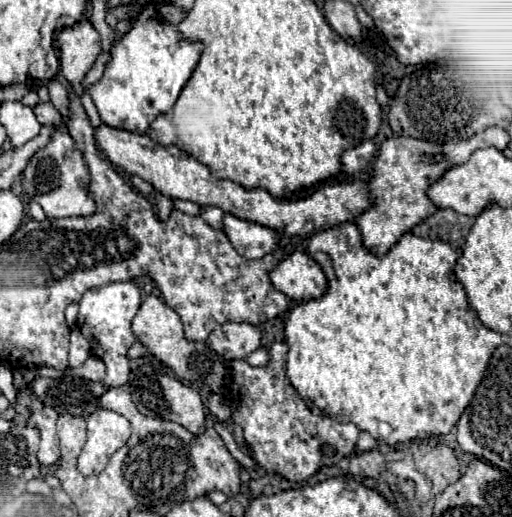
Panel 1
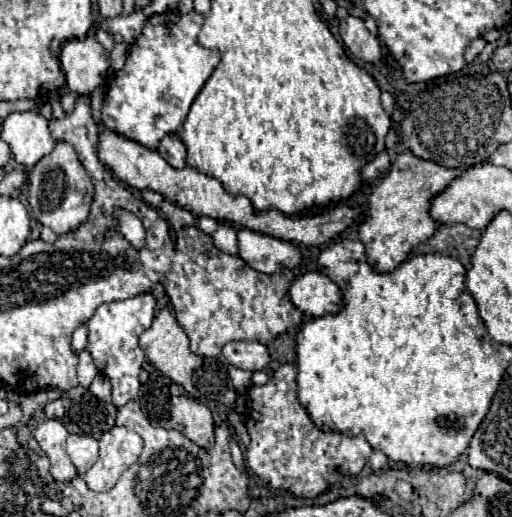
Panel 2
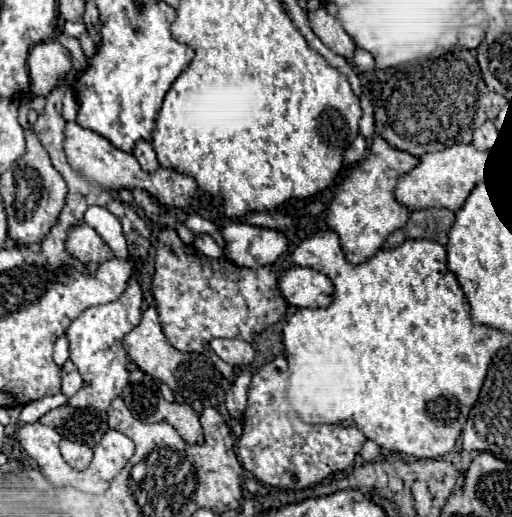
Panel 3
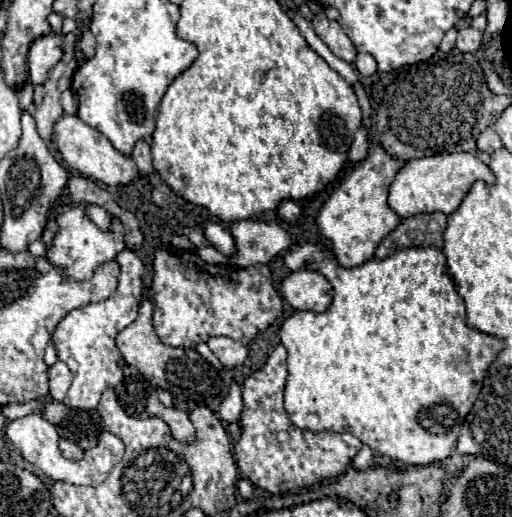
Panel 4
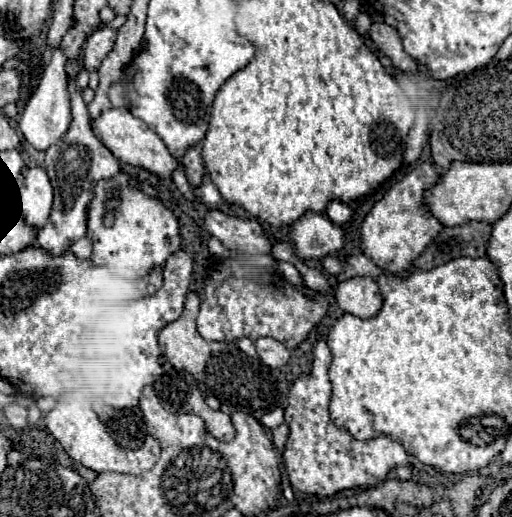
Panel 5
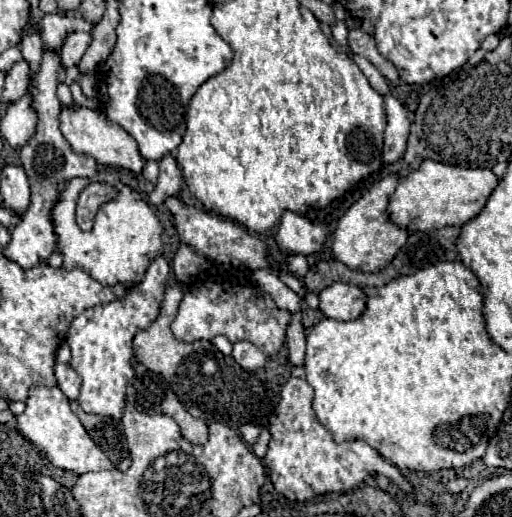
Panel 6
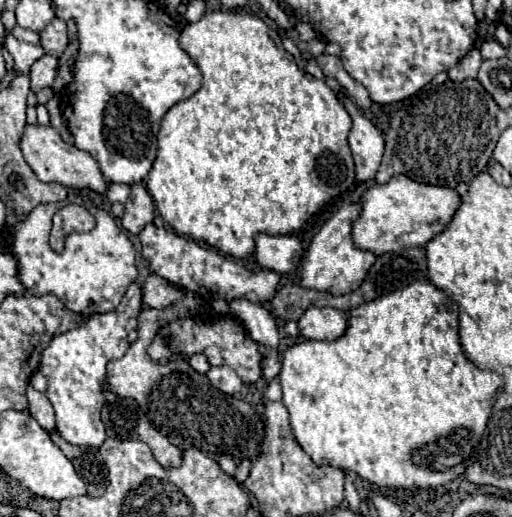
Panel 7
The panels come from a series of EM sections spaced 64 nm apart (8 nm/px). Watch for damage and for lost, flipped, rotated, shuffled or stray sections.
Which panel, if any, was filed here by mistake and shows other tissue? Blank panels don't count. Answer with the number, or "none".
none

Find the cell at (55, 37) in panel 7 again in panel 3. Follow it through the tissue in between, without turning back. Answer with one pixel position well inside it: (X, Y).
(74, 3)

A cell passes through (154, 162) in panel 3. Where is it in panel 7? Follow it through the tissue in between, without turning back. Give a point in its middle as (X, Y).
(139, 212)

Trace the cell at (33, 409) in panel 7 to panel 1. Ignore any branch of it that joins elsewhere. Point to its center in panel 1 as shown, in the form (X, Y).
(80, 351)

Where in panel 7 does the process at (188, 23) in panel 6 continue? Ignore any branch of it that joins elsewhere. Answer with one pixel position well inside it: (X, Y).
(130, 70)

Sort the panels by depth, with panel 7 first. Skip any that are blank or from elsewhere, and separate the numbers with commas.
7, 6, 5, 4, 3, 2, 1

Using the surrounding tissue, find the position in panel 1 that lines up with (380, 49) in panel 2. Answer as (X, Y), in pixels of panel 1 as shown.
(370, 33)

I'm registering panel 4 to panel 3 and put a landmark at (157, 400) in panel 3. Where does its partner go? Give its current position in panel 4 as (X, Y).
(150, 399)

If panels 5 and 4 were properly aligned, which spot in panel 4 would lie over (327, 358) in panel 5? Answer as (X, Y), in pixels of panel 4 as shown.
(283, 356)

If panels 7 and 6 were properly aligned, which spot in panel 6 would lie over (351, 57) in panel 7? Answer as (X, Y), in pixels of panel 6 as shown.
(384, 37)

